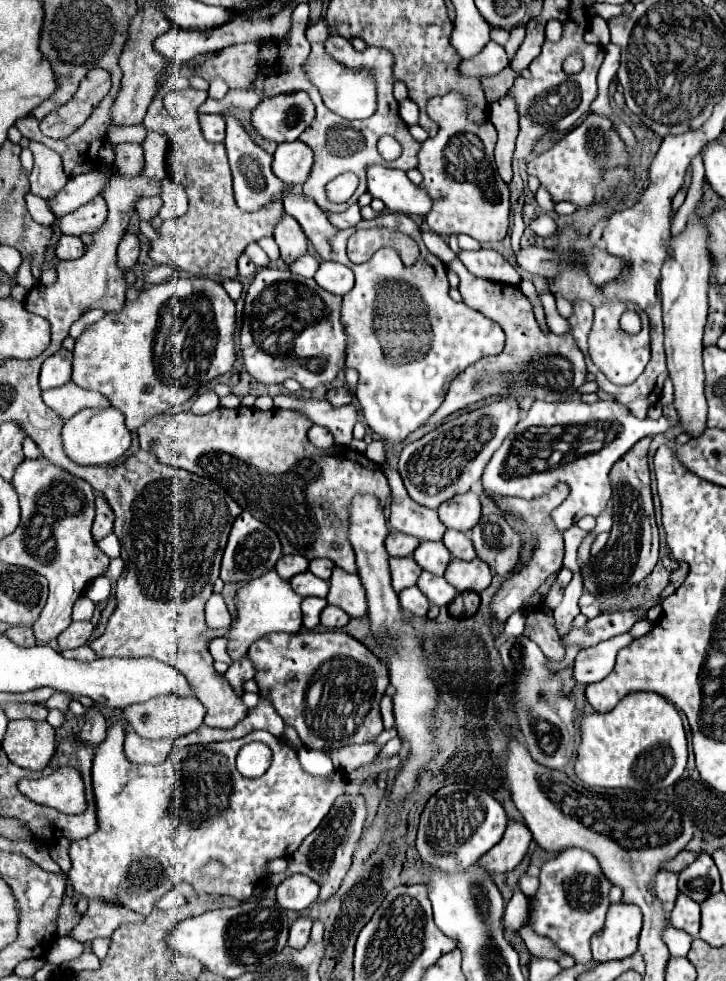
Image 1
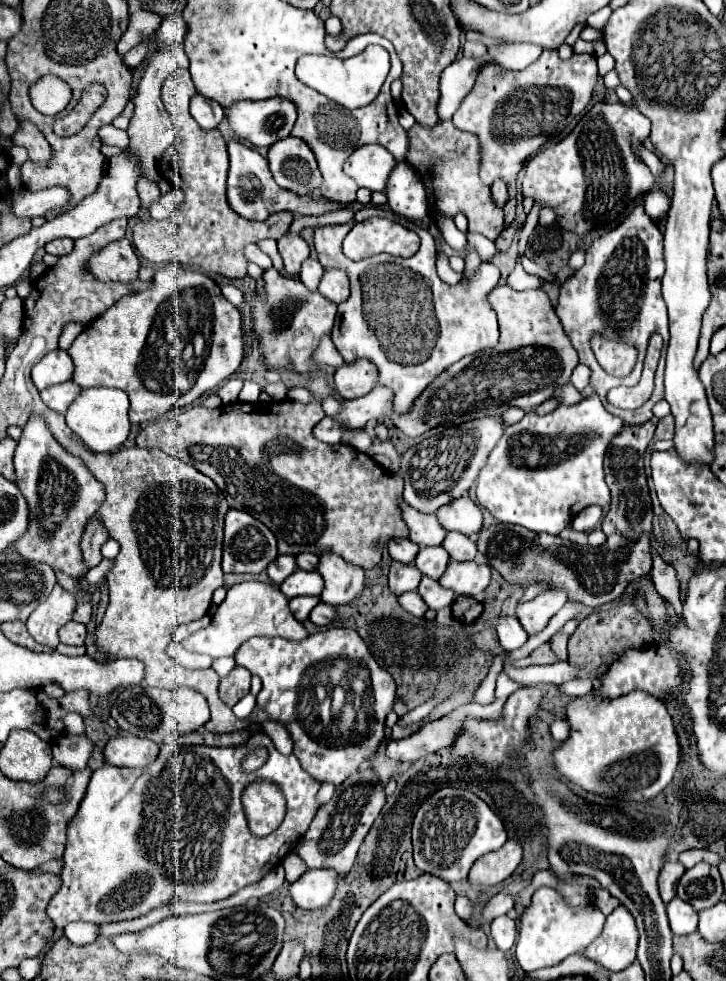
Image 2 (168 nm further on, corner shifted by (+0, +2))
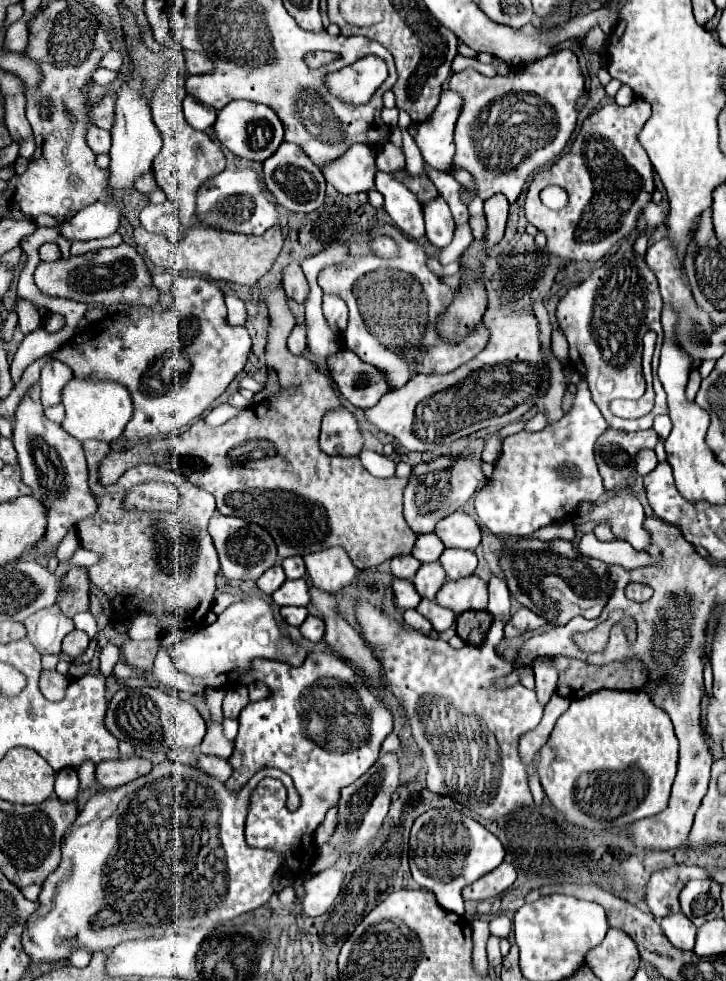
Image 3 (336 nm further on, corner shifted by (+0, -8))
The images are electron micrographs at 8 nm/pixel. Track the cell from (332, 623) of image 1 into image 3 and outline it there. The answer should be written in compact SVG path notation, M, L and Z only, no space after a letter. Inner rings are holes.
M308 615L308 619L300 625L300 633L308 641L314 641L314 643L322 641L322 637L324 637L324 621L320 617Z

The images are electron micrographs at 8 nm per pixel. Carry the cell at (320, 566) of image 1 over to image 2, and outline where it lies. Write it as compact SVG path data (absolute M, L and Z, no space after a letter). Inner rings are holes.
M300 553L296 557L298 569L304 569L304 571L316 571L318 569L318 561L320 561L320 557L314 555L314 553Z

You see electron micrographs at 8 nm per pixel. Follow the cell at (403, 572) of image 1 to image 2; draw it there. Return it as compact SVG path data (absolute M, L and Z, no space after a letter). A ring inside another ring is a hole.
M392 561L390 573L388 573L390 591L394 595L414 591L418 587L418 583L420 583L420 577L422 577L422 573L416 569L414 563L396 563L396 561Z

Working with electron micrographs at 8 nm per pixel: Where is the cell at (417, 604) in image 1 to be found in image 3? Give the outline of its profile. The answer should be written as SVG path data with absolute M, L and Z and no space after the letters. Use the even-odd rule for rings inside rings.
M416 609L404 611L404 621L406 621L412 629L416 629L416 631L420 631L420 633L424 633L424 635L430 635L430 631L432 631L432 625L428 623L428 619L424 619Z

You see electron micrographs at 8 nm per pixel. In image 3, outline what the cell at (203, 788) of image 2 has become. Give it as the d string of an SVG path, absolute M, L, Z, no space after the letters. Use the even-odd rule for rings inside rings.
M164 761L160 765L156 765L150 773L148 773L148 785L140 785L142 789L140 791L134 791L134 799L128 797L128 785L122 785L114 791L106 791L106 789L100 789L96 791L86 807L82 809L82 813L78 813L76 821L70 825L70 829L64 833L62 837L62 861L58 865L58 869L44 881L44 887L42 887L42 895L40 895L40 909L48 907L46 913L40 913L36 911L34 915L28 917L28 923L26 923L26 929L22 933L22 947L24 951L28 953L30 961L34 965L40 965L40 963L56 963L56 961L66 961L70 957L70 953L74 949L86 949L90 953L96 953L96 951L106 951L106 949L112 949L124 941L130 941L130 939L144 939L144 937L160 937L164 935L166 931L178 931L178 929L188 929L188 927L200 927L202 923L226 923L242 913L248 913L264 903L268 903L268 899L272 897L274 889L272 889L272 879L276 875L276 871L280 869L280 855L278 853L272 853L272 851L266 851L266 849L250 849L244 841L244 819L246 819L246 803L248 803L248 797L252 795L252 791L256 789L256 785L264 779L264 777L274 777L274 779L280 779L288 791L288 807L290 811L296 811L300 807L300 797L294 789L294 783L292 779L288 779L288 775L284 775L282 771L276 771L276 769L264 769L264 771L258 771L238 793L232 793L226 789L224 783L204 775L202 771L194 769L194 767L180 767L180 765L174 765L172 761ZM148 799L148 809L142 809L142 807L132 807L132 805L140 805ZM120 849L120 861L108 861L110 857L116 855L116 851Z

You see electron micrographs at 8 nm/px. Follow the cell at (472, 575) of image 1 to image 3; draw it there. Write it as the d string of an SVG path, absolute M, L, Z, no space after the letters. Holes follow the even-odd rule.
M476 575L464 577L460 581L448 581L436 593L436 603L452 609L456 615L472 609L486 609L488 603L486 581L478 579Z

